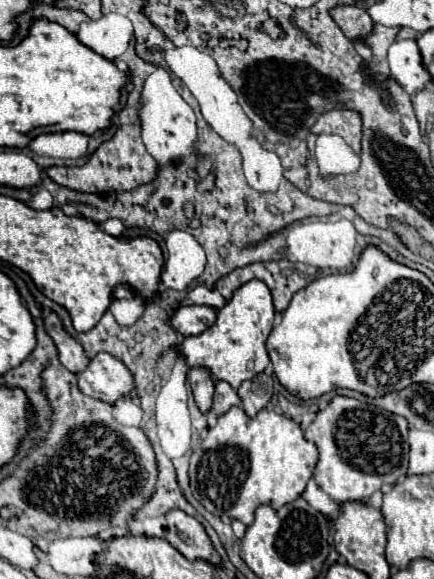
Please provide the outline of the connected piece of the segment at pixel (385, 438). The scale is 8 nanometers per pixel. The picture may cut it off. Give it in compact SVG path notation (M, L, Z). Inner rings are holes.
M334 397L324 411L318 411L312 425L304 431L304 437L318 447L318 463L314 467L316 485L330 495L336 503L346 501L364 501L372 493L380 491L382 485L396 483L408 469L408 423L404 417L386 413L376 405L362 403L350 397Z

